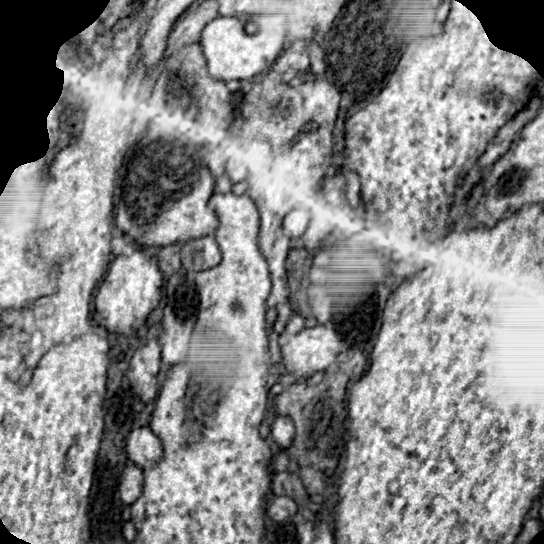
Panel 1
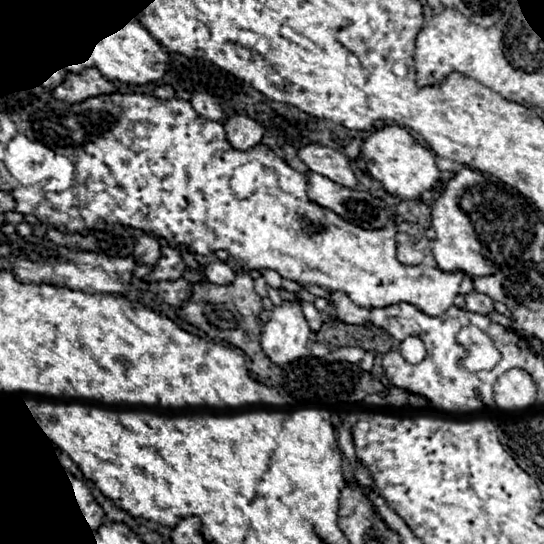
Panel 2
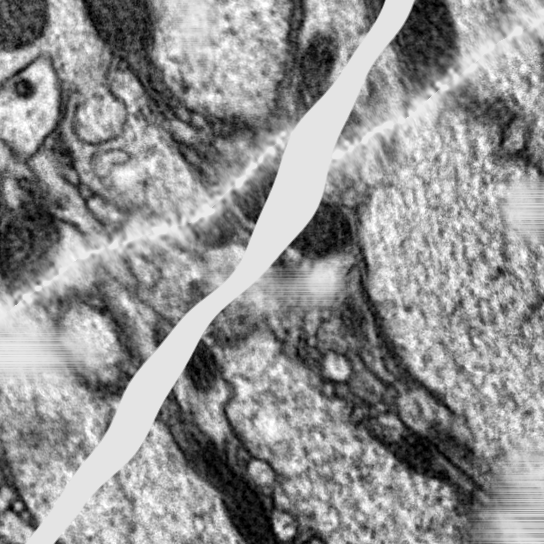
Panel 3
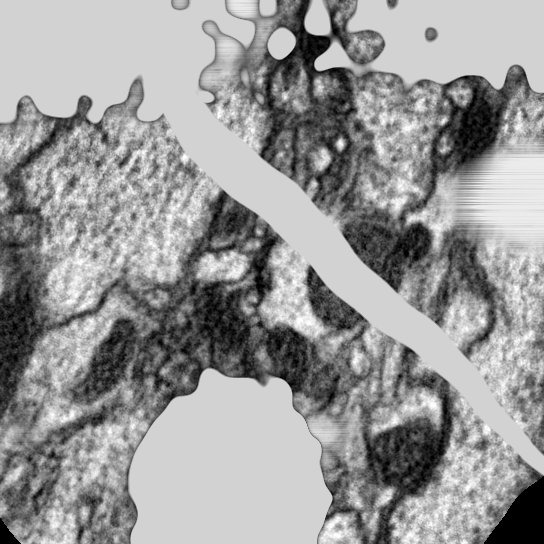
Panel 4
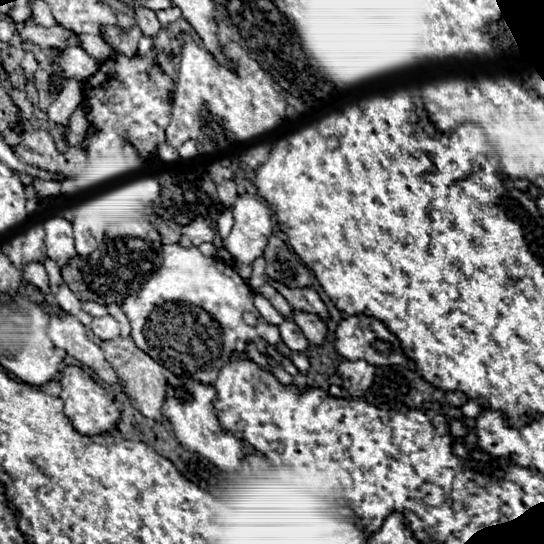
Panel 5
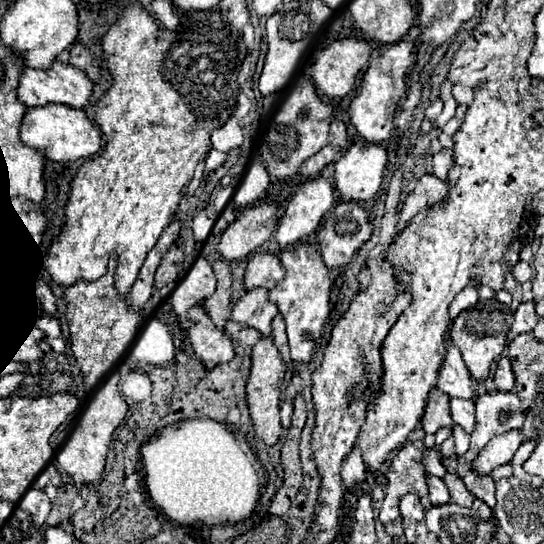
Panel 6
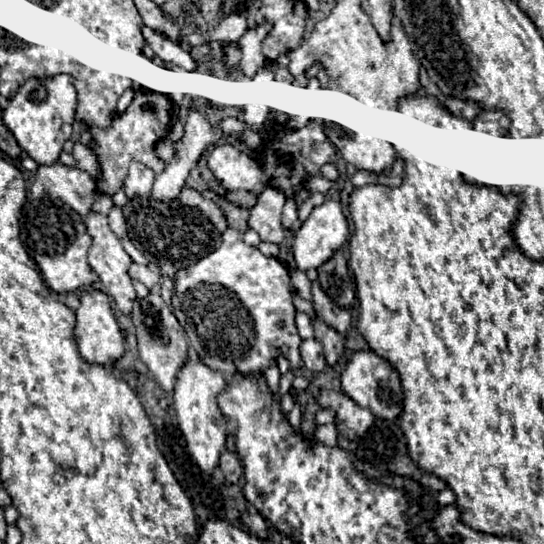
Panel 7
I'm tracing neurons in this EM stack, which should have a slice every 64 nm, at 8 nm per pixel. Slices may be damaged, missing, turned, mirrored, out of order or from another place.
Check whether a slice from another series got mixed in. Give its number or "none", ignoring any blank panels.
6

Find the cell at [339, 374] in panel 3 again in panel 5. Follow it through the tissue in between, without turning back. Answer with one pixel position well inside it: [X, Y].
[291, 336]

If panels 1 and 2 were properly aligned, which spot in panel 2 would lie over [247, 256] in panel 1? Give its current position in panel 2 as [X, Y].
[394, 291]

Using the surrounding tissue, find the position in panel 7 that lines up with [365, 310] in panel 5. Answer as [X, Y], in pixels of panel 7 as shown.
[392, 360]

